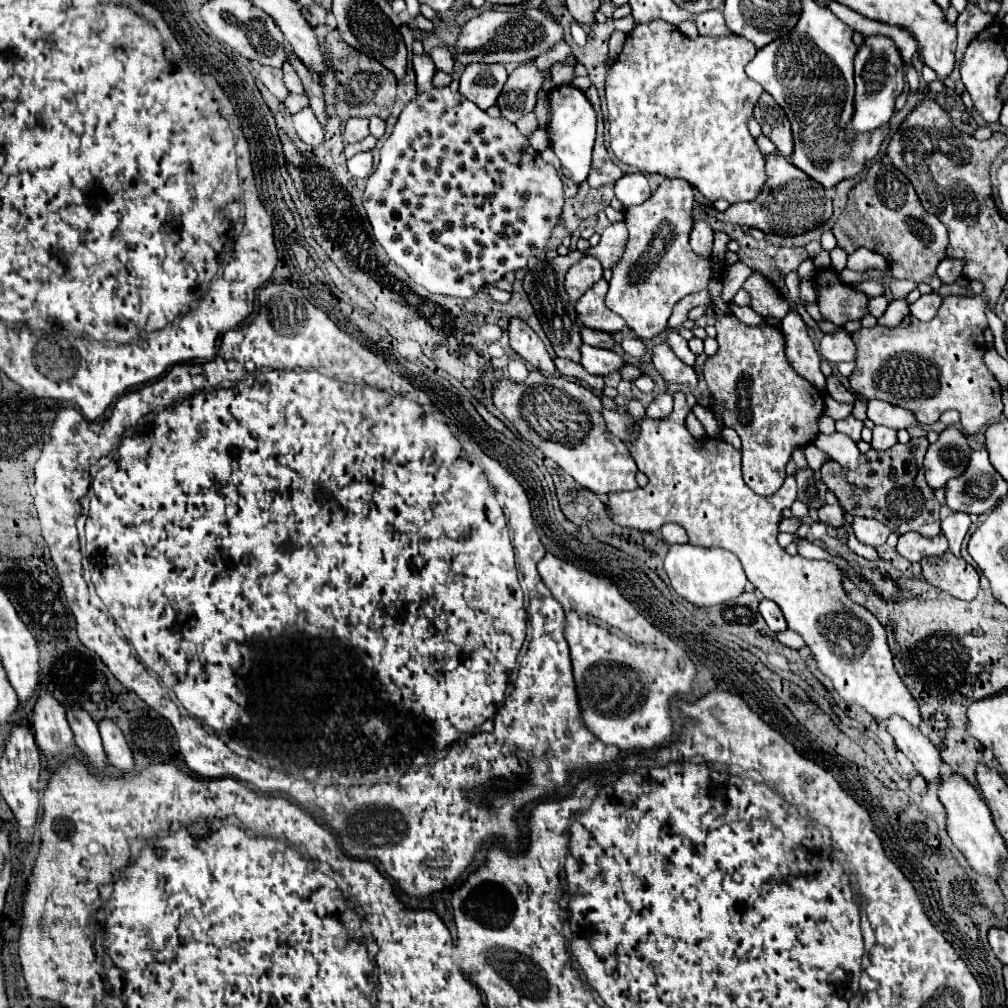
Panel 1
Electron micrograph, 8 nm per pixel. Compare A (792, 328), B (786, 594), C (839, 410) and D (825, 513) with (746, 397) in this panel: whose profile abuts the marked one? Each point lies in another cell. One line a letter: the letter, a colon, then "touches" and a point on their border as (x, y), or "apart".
A: touches (793, 367)
B: touches (750, 487)
C: touches (824, 403)
D: apart

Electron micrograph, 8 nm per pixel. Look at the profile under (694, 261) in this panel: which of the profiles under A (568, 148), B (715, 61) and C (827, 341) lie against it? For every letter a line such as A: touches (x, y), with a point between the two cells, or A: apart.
A: apart
B: touches (682, 180)
C: apart

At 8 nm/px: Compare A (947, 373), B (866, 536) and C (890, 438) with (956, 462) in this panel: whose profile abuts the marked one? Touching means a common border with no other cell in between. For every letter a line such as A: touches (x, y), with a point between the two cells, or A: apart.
A: touches (963, 432)
B: apart
C: apart

